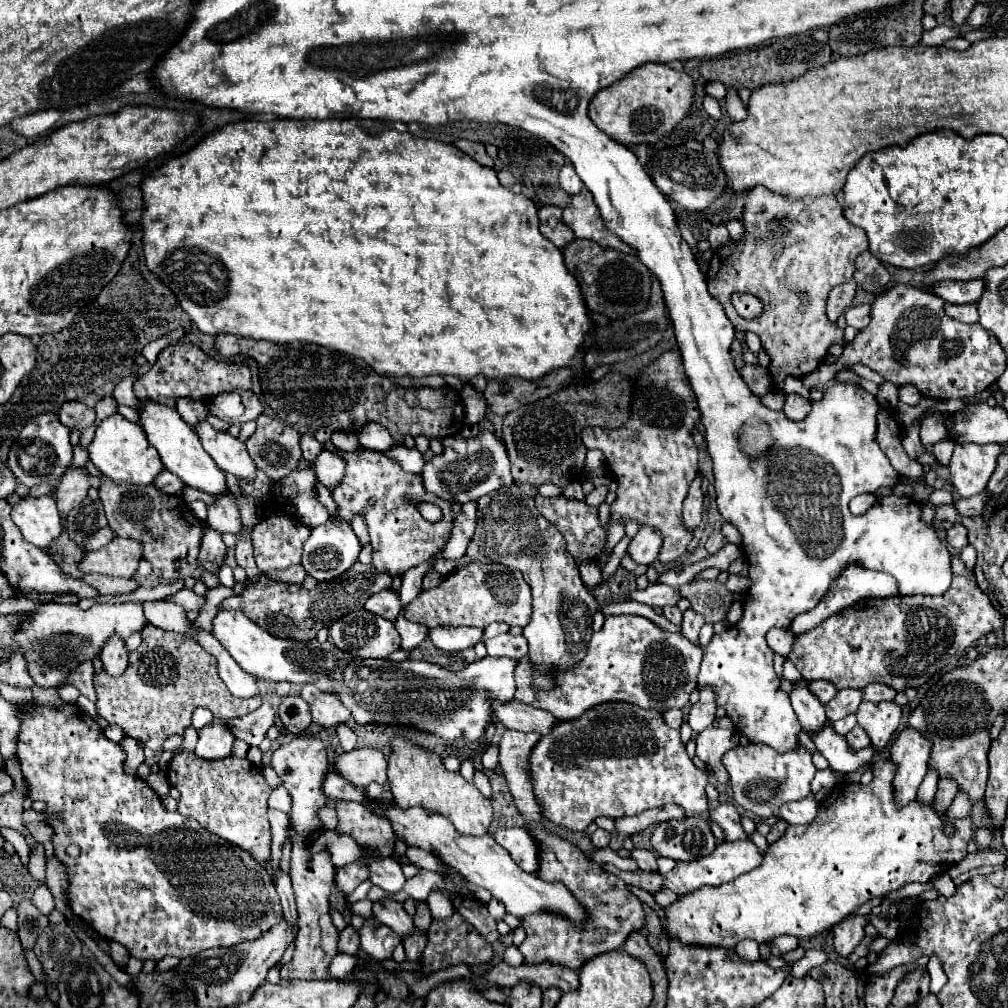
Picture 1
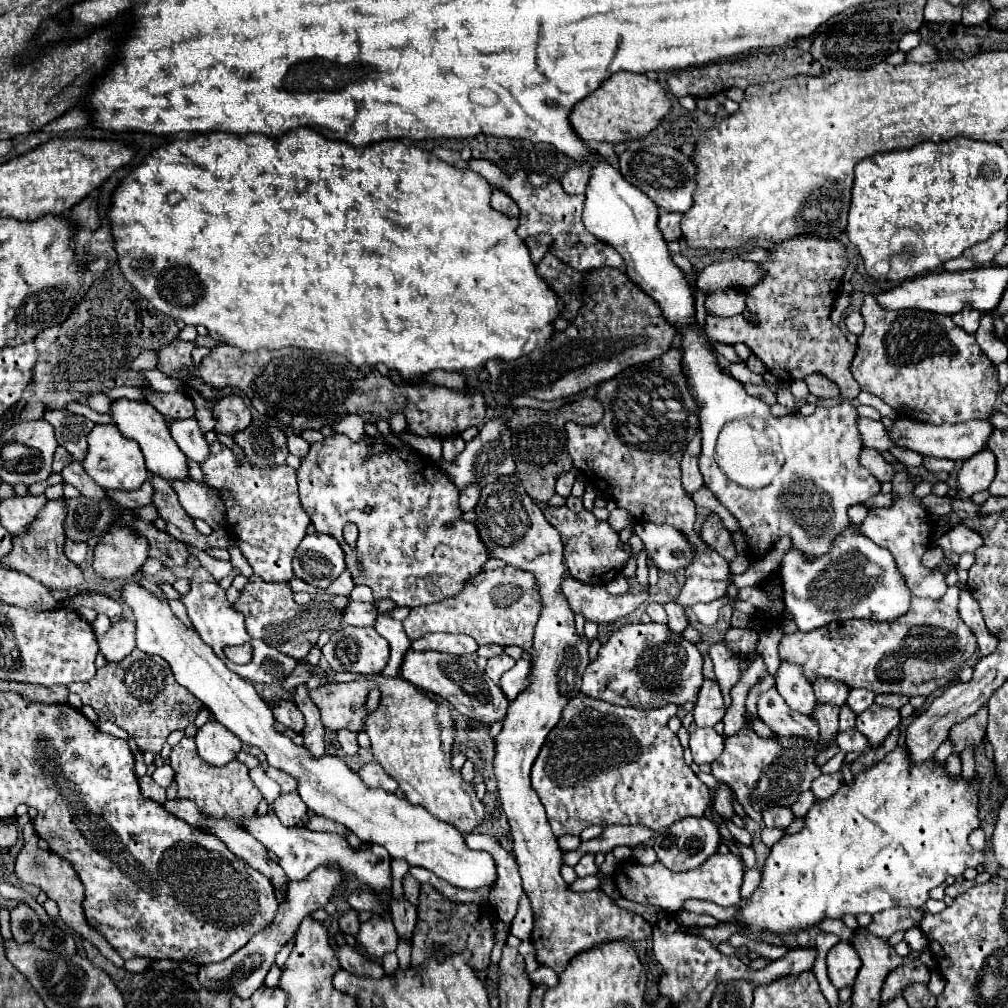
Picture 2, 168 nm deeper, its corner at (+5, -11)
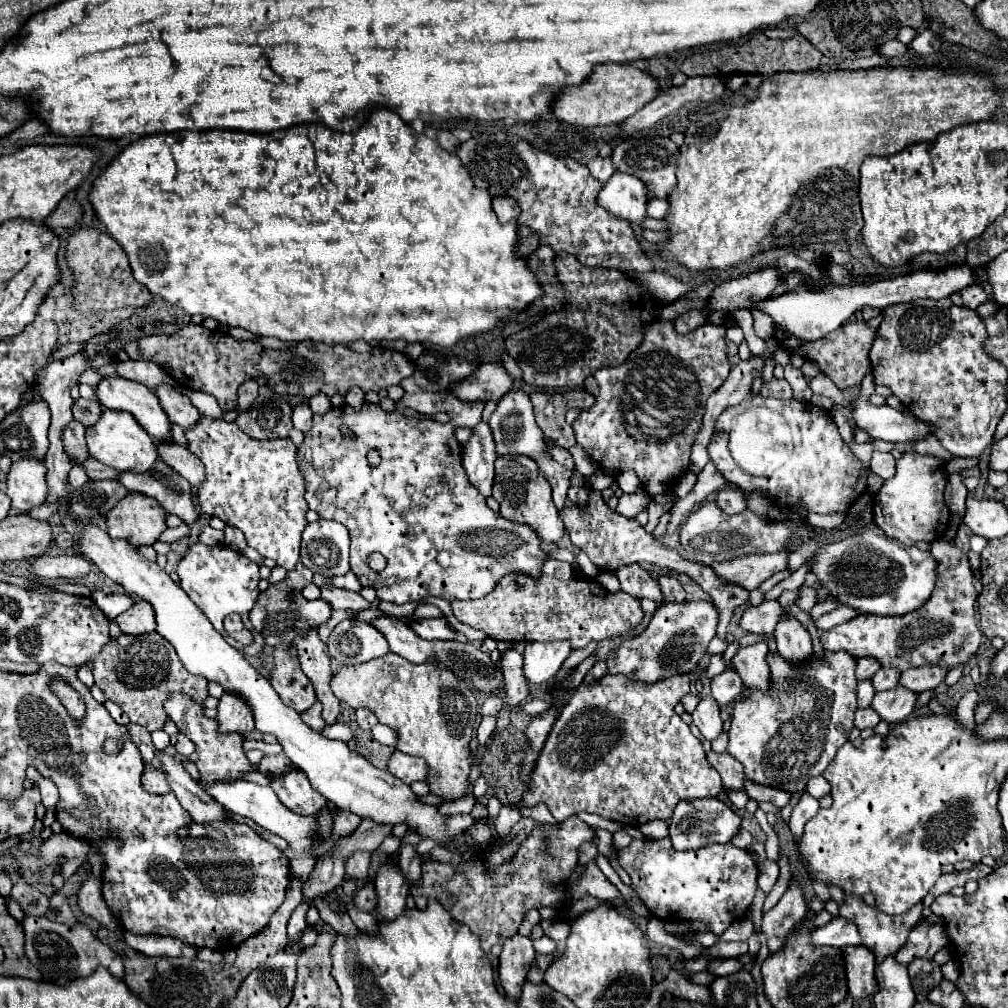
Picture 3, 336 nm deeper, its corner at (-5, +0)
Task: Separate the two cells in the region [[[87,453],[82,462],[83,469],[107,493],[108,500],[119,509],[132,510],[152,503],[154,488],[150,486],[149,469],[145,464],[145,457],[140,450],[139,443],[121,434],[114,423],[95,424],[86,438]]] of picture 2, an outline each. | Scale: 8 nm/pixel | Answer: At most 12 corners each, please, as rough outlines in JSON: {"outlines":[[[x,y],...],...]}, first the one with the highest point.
{"outlines":[[[95,424],[83,469],[103,489],[148,481],[139,443]],[[144,482],[138,490],[105,489],[119,509],[152,503],[154,488]]]}

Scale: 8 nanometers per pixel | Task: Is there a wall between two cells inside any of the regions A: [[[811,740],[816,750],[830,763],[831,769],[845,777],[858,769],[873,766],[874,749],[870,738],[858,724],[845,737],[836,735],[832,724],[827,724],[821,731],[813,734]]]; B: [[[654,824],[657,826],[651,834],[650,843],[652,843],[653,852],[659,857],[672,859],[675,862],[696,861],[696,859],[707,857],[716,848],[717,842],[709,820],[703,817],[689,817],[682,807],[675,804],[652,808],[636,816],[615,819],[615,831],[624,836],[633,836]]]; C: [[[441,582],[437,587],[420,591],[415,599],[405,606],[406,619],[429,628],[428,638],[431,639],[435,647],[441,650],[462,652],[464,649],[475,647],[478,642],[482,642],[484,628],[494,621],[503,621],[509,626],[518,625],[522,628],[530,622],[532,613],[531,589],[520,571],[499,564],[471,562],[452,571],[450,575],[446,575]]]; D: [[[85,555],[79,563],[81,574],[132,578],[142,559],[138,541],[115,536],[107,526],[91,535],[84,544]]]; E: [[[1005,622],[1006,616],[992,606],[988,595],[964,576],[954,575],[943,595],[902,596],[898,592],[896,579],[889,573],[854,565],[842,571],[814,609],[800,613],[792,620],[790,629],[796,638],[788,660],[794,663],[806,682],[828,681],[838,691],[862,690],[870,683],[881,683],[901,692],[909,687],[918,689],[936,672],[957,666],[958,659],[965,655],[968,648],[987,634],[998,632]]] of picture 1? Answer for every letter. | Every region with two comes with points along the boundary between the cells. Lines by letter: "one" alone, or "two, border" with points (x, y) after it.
A: two, border (845, 737), (847, 744), (856, 749), (870, 746)
B: two, border (687, 816), (664, 820), (656, 824)
C: two, border (429, 628), (433, 626), (471, 625), (483, 629)
D: two, border (115, 537), (103, 547), (85, 552)
E: two, border (899, 594), (860, 599), (854, 604), (831, 614), (796, 637)

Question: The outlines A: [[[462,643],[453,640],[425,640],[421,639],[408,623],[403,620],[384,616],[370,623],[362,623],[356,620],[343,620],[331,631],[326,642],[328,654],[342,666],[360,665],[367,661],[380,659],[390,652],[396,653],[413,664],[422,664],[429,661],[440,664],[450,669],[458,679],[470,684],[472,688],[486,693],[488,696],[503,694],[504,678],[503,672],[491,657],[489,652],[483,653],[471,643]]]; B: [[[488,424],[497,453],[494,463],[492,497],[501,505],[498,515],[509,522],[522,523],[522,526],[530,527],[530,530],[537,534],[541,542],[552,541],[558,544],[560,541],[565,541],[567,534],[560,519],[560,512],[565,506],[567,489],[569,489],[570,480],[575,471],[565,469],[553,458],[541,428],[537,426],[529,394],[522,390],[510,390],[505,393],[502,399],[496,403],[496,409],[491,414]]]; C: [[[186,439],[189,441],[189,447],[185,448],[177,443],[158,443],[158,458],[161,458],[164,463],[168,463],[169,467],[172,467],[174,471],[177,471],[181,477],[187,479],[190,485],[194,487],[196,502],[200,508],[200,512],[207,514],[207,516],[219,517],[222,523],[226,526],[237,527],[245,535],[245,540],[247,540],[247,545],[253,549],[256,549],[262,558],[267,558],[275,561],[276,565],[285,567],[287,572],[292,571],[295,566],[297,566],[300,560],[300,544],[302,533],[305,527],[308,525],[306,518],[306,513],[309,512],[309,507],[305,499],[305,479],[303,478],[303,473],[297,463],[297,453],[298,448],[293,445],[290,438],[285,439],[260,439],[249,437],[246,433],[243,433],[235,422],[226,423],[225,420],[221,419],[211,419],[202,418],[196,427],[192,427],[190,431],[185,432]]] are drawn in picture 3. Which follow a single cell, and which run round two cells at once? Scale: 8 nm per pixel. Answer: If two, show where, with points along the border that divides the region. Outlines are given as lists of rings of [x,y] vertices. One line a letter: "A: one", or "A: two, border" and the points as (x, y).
A: two, border (370, 624), (384, 636), (390, 651)
B: two, border (497, 456), (520, 454), (529, 457), (536, 464), (550, 486), (552, 501), (560, 511)
C: two, border (187, 448), (204, 467), (204, 480), (194, 490)

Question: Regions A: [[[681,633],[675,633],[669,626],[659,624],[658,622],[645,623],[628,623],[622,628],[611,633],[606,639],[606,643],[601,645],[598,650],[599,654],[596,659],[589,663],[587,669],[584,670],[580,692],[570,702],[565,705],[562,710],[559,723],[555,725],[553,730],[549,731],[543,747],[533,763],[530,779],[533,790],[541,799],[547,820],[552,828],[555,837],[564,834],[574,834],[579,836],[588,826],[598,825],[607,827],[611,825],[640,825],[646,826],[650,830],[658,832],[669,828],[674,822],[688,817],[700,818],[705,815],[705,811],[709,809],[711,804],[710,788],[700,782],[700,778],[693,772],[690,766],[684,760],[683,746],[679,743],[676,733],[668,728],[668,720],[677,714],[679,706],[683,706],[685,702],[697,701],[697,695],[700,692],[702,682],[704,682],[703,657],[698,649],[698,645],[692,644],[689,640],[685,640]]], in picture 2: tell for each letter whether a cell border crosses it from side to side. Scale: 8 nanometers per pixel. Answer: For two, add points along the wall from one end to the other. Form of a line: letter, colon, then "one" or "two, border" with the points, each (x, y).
A: two, border (580, 691), (616, 705), (632, 705), (644, 709), (665, 704), (678, 706)

